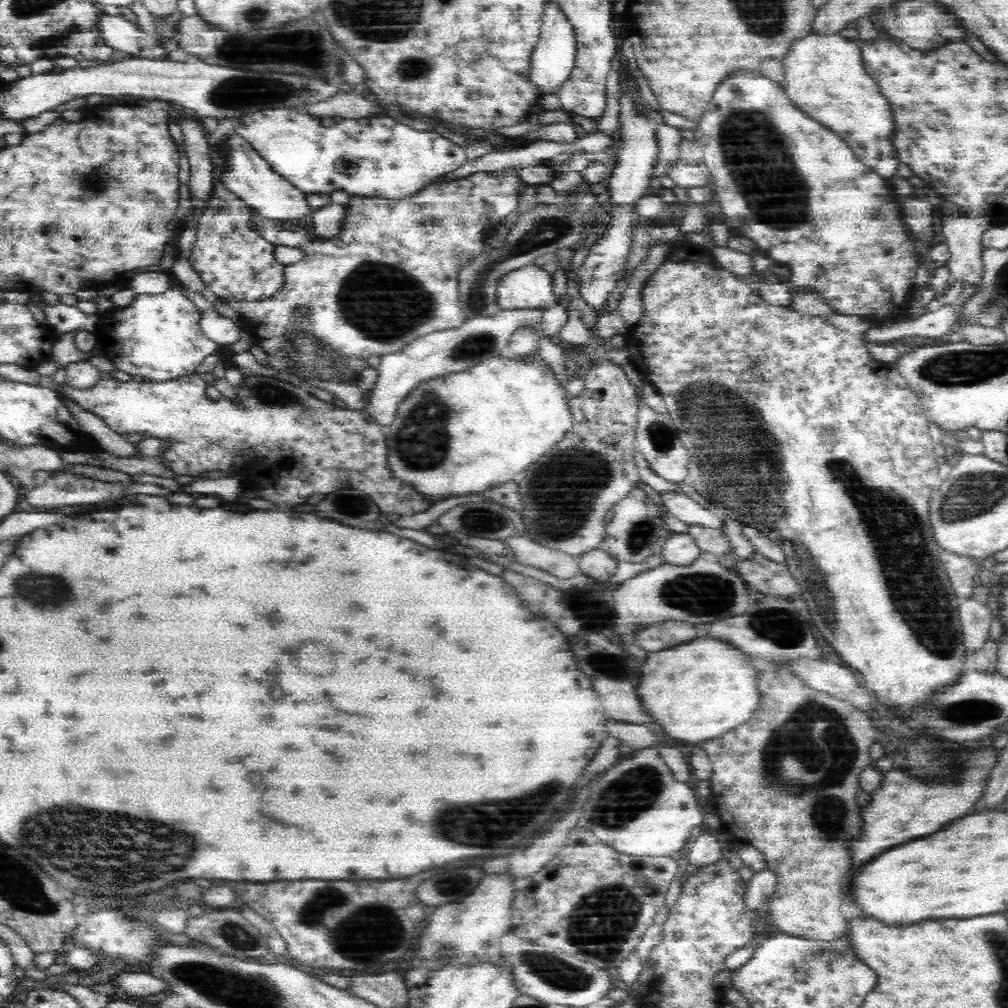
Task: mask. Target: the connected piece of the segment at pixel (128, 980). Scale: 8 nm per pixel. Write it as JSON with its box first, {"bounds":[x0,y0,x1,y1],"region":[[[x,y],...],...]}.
{"bounds":[108,972,170,997],"region":[[[126,972],[112,978],[108,987],[115,989],[120,994],[145,997],[170,991],[170,985],[160,978],[155,978],[151,973]]]}

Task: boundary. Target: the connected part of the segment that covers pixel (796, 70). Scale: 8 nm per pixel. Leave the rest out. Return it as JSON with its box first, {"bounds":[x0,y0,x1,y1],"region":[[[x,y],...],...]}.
{"bounds":[781,34,900,176],"region":[[[810,34],[802,41],[796,41],[790,52],[781,61],[784,68],[786,87],[784,88],[793,104],[805,112],[812,120],[837,134],[841,141],[846,142],[851,150],[864,164],[882,176],[894,176],[900,164],[892,143],[895,133],[895,115],[887,98],[879,91],[876,82],[865,73],[861,62],[859,42],[834,36],[819,36]]]}

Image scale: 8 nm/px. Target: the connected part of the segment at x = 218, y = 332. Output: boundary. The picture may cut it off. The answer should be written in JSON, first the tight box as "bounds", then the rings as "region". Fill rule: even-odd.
{"bounds":[199,309,242,347],"region":[[[214,309],[202,313],[199,322],[202,332],[219,345],[225,347],[228,344],[238,342],[242,338],[242,327],[234,323],[232,319],[220,315]]]}

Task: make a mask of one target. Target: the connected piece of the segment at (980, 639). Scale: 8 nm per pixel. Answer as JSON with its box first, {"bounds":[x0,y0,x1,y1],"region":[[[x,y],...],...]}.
{"bounds":[959,597,994,652],"region":[[[971,597],[960,599],[959,622],[964,633],[964,646],[977,652],[986,644],[989,630],[993,626],[994,616],[988,605],[981,604]]]}

